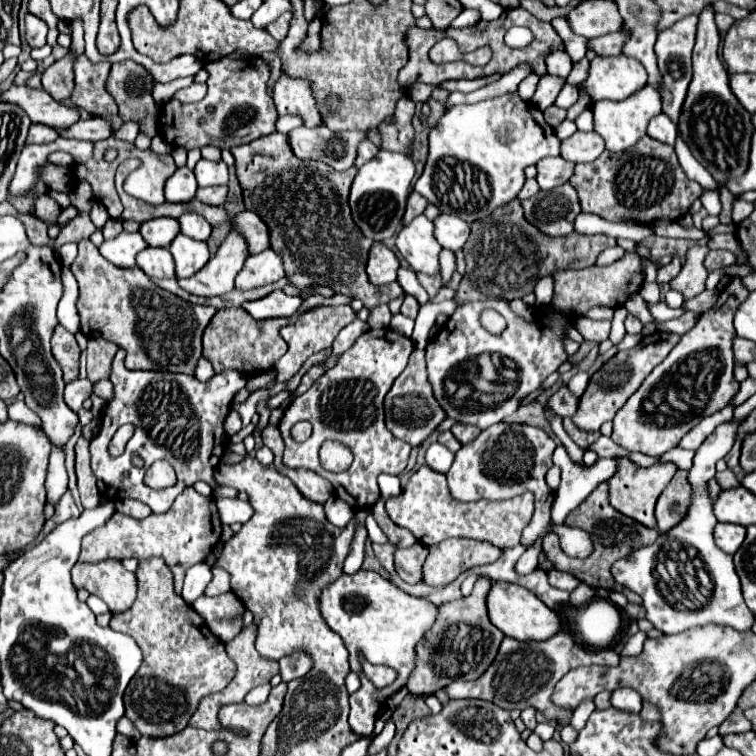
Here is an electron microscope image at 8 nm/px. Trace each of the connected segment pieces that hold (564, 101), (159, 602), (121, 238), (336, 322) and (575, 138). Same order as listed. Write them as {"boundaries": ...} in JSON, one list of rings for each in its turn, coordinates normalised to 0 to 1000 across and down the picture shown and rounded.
{"boundaries":[[[[746,112],[743,120],[741,120],[738,128],[735,128],[735,139],[743,142],[743,144],[757,142],[762,134],[765,134],[765,118],[757,115],[757,112]]],[[[212,737],[185,739],[180,753],[180,769],[183,769],[183,782],[180,782],[177,800],[164,811],[151,811],[146,819],[146,829],[151,835],[172,840],[190,864],[188,882],[175,896],[164,917],[167,948],[183,962],[188,972],[220,975],[246,964],[251,948],[262,938],[265,925],[294,914],[307,901],[312,882],[310,882],[310,874],[302,872],[296,851],[288,843],[283,843],[280,835],[267,821],[267,816],[249,798],[243,798],[238,787],[230,784],[228,758]]],[[[161,306],[156,313],[143,316],[132,324],[132,335],[138,343],[151,348],[153,353],[177,353],[180,337],[193,327],[193,319],[185,308]]],[[[423,403],[423,406],[418,406],[418,409],[405,411],[402,417],[392,419],[389,427],[373,433],[373,435],[370,435],[370,446],[381,454],[381,467],[362,480],[365,504],[368,504],[368,507],[381,504],[381,501],[399,485],[399,480],[402,480],[413,467],[437,459],[439,451],[444,448],[444,443],[450,440],[450,435],[458,433],[463,425],[468,425],[468,411],[466,411],[460,403],[444,403],[444,406],[429,406],[429,403]]],[[[762,173],[757,181],[746,184],[741,194],[741,205],[757,216],[783,216],[786,210],[794,208],[796,200],[799,200],[799,184],[786,173],[780,176]]]]}

